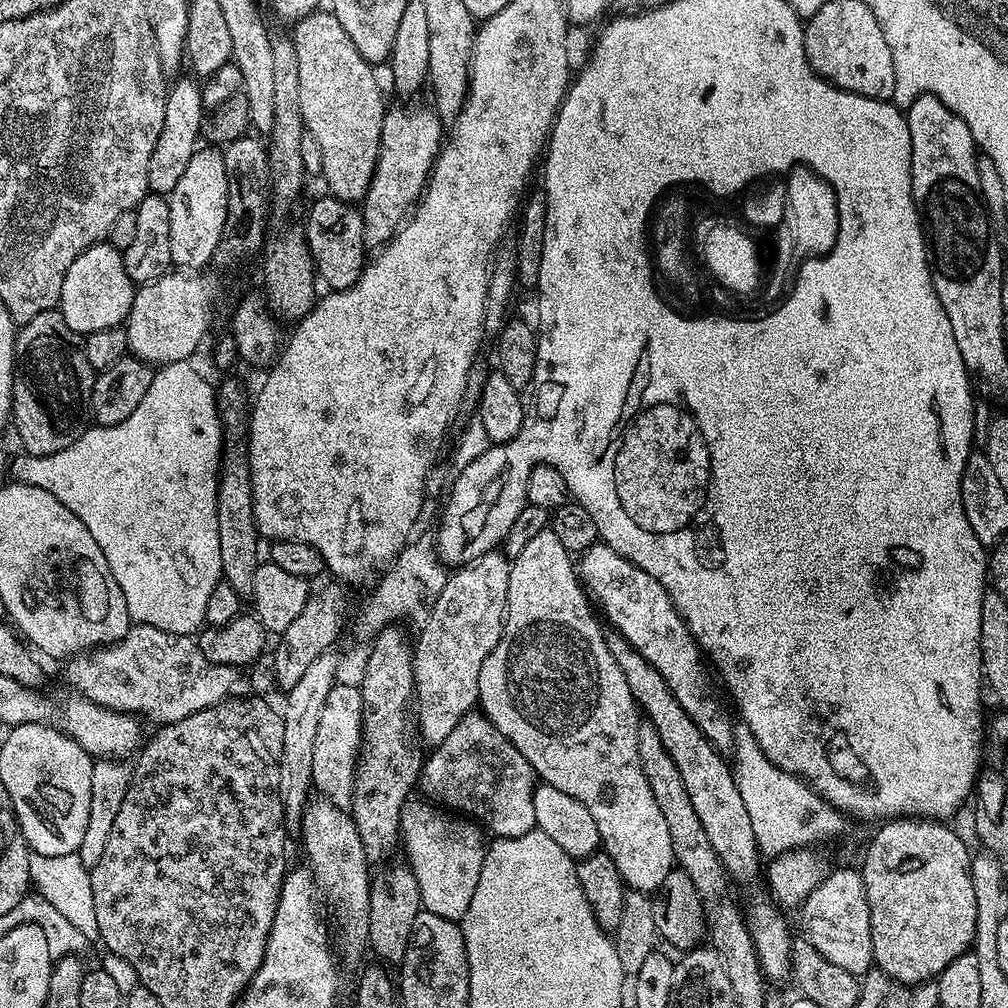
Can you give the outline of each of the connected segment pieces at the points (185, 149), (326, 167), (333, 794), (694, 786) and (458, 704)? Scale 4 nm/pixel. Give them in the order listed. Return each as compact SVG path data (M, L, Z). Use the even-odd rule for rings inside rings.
M182 78L169 87L166 98L166 118L162 118L162 134L158 134L158 143L154 154L150 154L148 167L149 193L167 197L178 186L178 178L186 171L186 165L195 154L202 140L202 129L206 119L204 94L201 85L195 79Z
M317 10L312 12L306 18L297 21L293 25L292 39L295 42L295 49L298 55L298 83L300 100L302 101L302 118L304 119L304 126L306 132L313 136L314 140L318 144L319 158L321 160L321 166L318 169L319 175L324 175L324 184L329 193L338 197L339 200L347 202L360 202L363 201L366 190L370 186L370 178L374 178L374 166L378 162L378 146L380 145L380 139L382 138L382 118L386 111L386 103L384 104L384 96L380 93L380 84L376 78L375 67L370 65L362 54L358 53L355 49L354 42L351 41L350 36L346 30L342 29L342 24L338 22L335 15L328 10Z
M336 683L326 697L326 706L322 706L322 715L318 718L318 735L314 741L314 770L312 771L315 791L323 799L334 802L336 808L347 809L352 803L356 761L360 758L364 739L363 725L364 707L359 687L355 683Z
M612 630L605 635L604 641L614 662L618 662L632 696L638 701L643 713L645 710L648 714L647 721L661 736L662 746L677 764L686 793L690 796L702 829L717 852L725 873L740 884L752 884L759 876L761 879L762 853L754 838L754 826L750 826L750 813L746 810L746 802L742 802L742 794L738 794L736 777L729 761L720 760L721 753L704 736L703 730L682 710L662 674L658 674L656 668L641 659L627 638Z
M500 550L459 565L449 575L446 586L442 586L442 594L431 601L419 625L420 637L417 640L415 637L412 649L412 691L414 724L425 745L435 746L443 742L450 730L454 730L454 726L477 707L480 699L478 674L482 674L482 662L486 662L494 646L498 646L504 632L509 567L509 557Z

